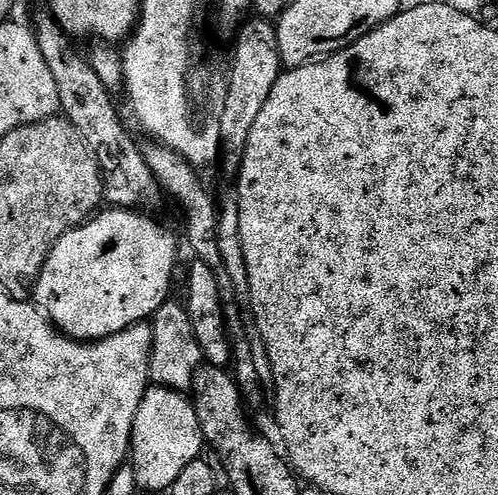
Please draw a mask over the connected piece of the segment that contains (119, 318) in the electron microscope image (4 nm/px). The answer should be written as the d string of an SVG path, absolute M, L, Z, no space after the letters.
M104 208L102 211L96 212L90 219L84 221L78 228L68 231L53 246L46 263L43 264L43 272L39 274L33 286L33 301L34 304L46 312L56 329L66 333L68 337L74 337L77 341L100 341L103 337L112 337L121 331L125 331L131 325L146 322L148 319L154 317L156 311L172 296L171 280L175 277L175 256L179 253L179 243L181 247L180 238L178 237L178 241L173 234L166 233L153 218L146 217L143 213L146 212L136 211L134 208Z

